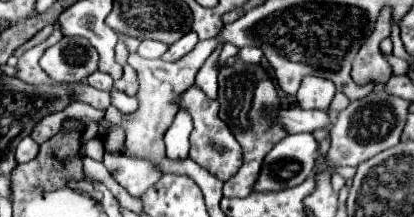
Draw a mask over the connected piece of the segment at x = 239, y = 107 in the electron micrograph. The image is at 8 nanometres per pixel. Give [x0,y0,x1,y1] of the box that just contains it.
[218,54,288,196]

